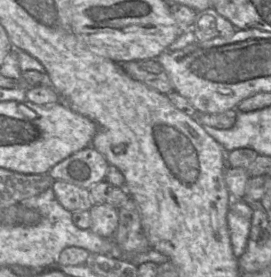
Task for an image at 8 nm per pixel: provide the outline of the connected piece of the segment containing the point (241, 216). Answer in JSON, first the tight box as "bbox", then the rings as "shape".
{"bbox":[227,200,254,258],"shape":[[[232,200],[227,215],[233,254],[239,258],[246,249],[254,206],[243,200]]]}

